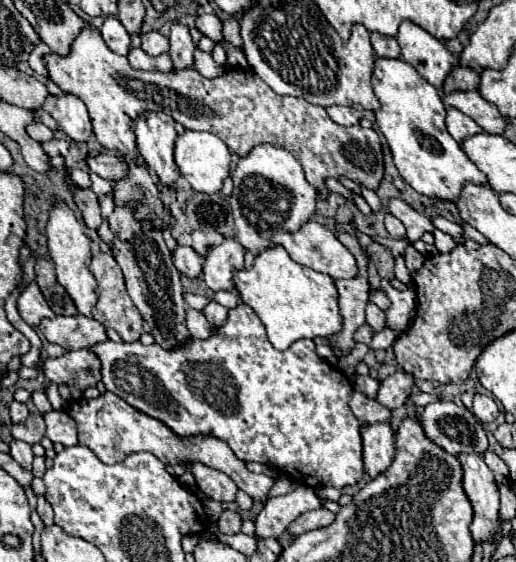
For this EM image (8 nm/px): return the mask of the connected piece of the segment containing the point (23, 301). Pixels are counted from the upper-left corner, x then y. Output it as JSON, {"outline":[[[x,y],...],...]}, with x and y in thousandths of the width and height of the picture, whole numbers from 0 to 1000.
{"outline":[[[66,500],[35,528],[35,557],[58,582],[70,582],[89,564],[105,564],[105,553],[93,546],[93,539],[85,536],[85,528]]]}

